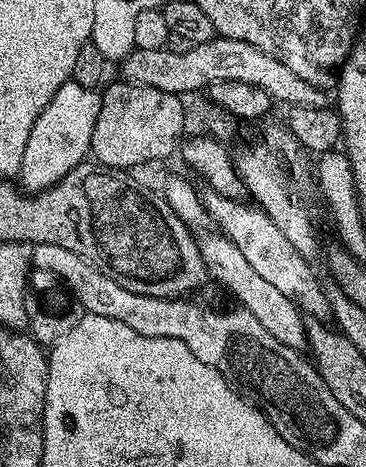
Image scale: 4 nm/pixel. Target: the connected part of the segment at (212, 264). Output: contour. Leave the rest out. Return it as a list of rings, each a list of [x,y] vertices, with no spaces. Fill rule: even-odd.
[[[221,233],[213,234],[199,234],[196,239],[205,274],[223,283],[238,298],[237,306],[252,313],[252,317],[256,317],[256,321],[260,321],[260,325],[264,325],[264,329],[268,329],[268,333],[272,333],[280,345],[288,345],[294,351],[301,352],[308,343],[307,320],[302,312],[295,303],[288,301],[288,297],[284,297],[284,293],[280,293],[280,289],[274,288],[265,277],[256,274],[256,269],[252,269],[252,264],[246,260],[244,253],[240,253],[240,249],[236,249],[231,239]]]

